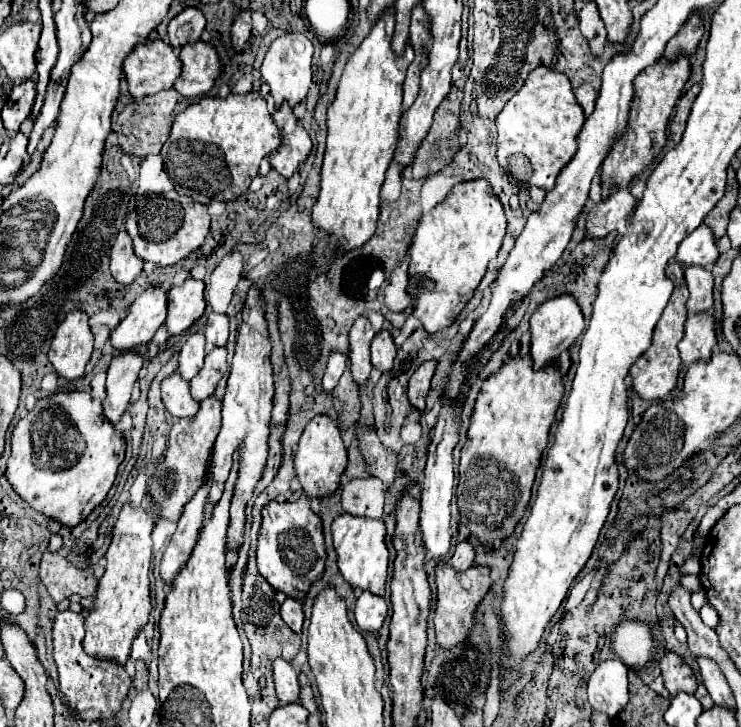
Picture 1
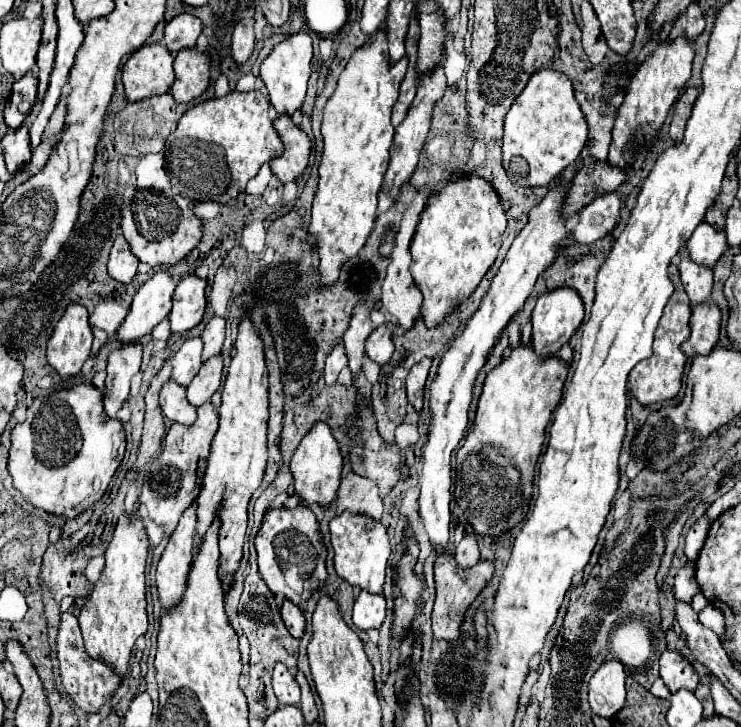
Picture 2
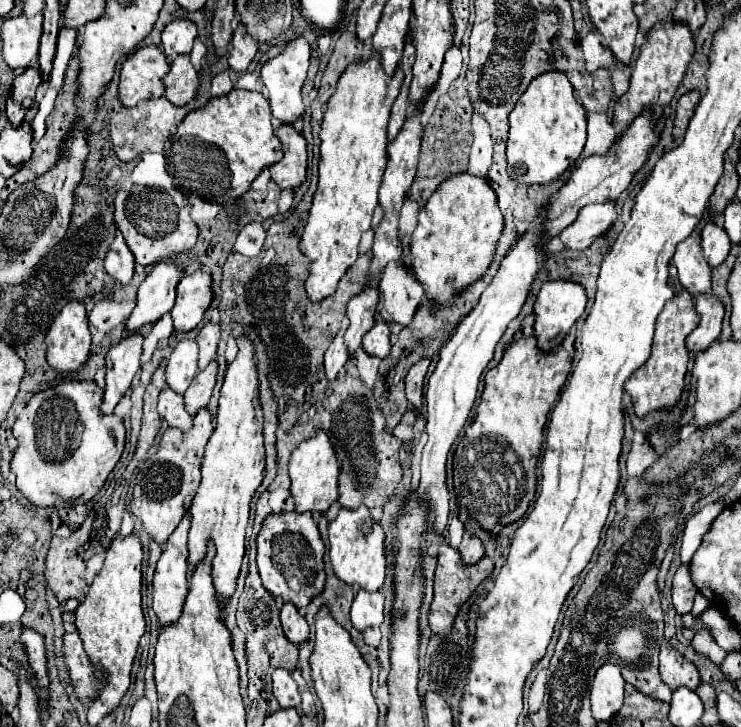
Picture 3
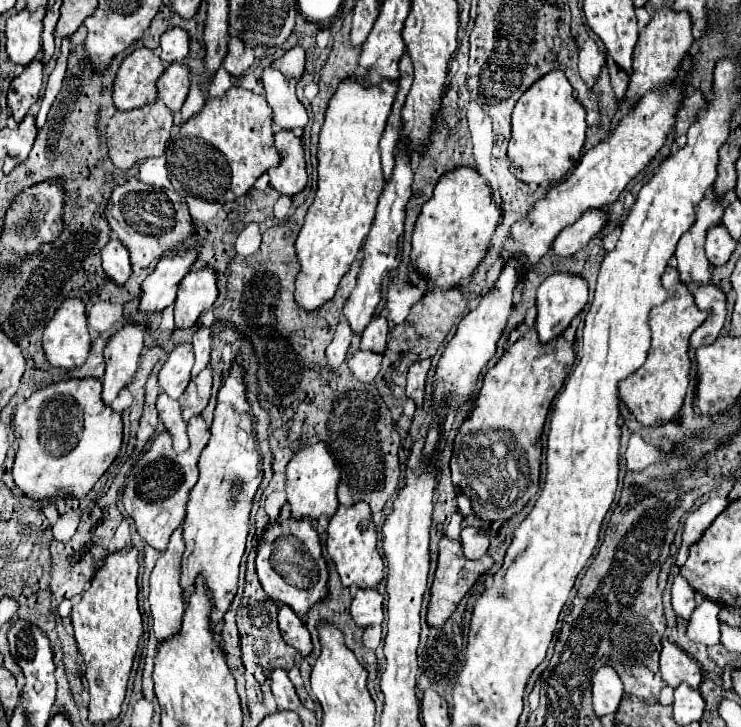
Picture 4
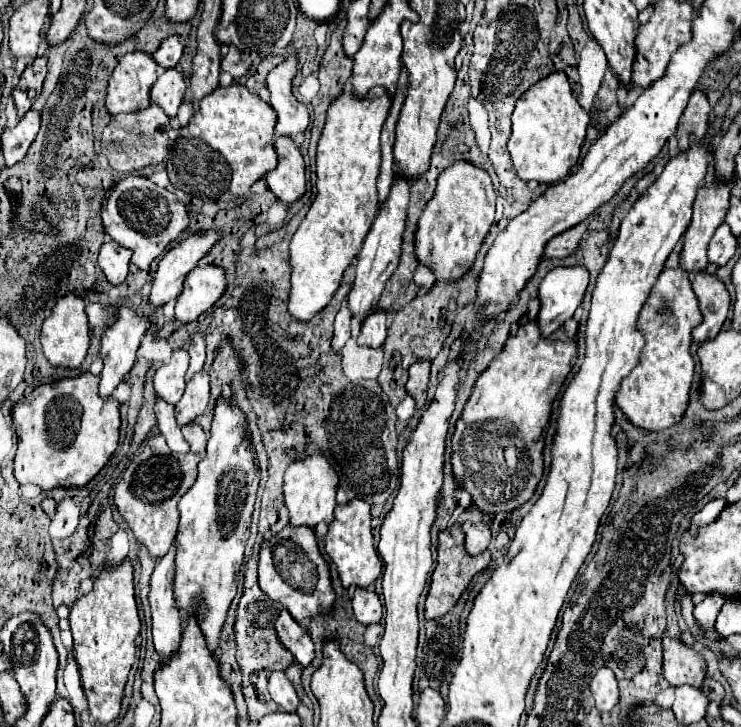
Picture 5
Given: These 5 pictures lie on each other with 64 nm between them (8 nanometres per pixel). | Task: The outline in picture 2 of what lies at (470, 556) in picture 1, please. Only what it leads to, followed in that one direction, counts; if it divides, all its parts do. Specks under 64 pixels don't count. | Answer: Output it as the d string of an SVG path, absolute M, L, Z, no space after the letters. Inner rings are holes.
M464 536L464 540L454 550L454 560L456 560L456 566L460 566L462 570L474 566L480 560L478 542L474 536Z

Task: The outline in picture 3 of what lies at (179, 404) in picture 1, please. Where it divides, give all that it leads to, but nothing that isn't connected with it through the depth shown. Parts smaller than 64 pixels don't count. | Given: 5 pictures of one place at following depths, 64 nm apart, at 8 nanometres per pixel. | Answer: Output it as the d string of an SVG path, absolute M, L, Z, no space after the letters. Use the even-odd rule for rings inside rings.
M164 388L160 392L158 412L170 426L176 426L180 430L192 428L192 414L188 414L184 408L184 396L178 392L172 392L170 388Z

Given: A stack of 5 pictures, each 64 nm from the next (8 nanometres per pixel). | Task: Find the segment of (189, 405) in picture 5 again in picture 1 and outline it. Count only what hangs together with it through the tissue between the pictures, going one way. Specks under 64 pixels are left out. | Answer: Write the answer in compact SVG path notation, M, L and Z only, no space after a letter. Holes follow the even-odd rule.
M226 346L214 348L208 356L206 362L202 366L202 370L190 380L190 392L194 396L194 400L202 402L204 398L212 396L216 390L216 384L220 382L220 378L226 374L228 362L226 362Z

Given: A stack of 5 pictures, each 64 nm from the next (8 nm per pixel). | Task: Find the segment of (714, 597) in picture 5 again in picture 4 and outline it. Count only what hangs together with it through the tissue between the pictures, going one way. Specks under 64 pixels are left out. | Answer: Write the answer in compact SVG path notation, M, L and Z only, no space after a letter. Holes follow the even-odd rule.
M704 600L692 614L688 628L686 628L686 638L692 642L700 642L706 646L714 646L720 640L720 630L718 630L718 612L720 604L712 600Z

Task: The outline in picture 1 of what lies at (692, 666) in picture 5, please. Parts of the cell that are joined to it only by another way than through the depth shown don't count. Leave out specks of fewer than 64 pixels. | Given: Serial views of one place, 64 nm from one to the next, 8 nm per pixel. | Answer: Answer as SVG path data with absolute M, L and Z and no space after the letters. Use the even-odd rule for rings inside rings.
M668 652L660 660L660 670L662 670L664 686L672 696L676 696L678 692L694 694L694 690L698 686L696 676L694 676L694 670L684 662L682 656L678 656L674 652Z

